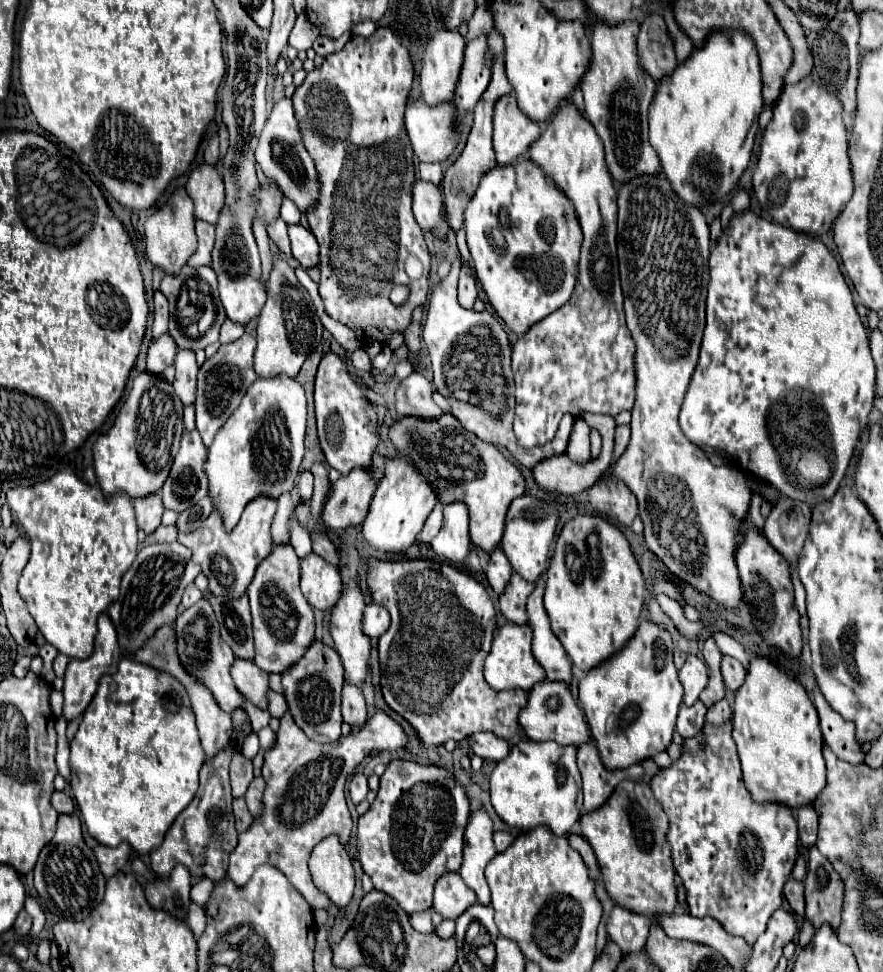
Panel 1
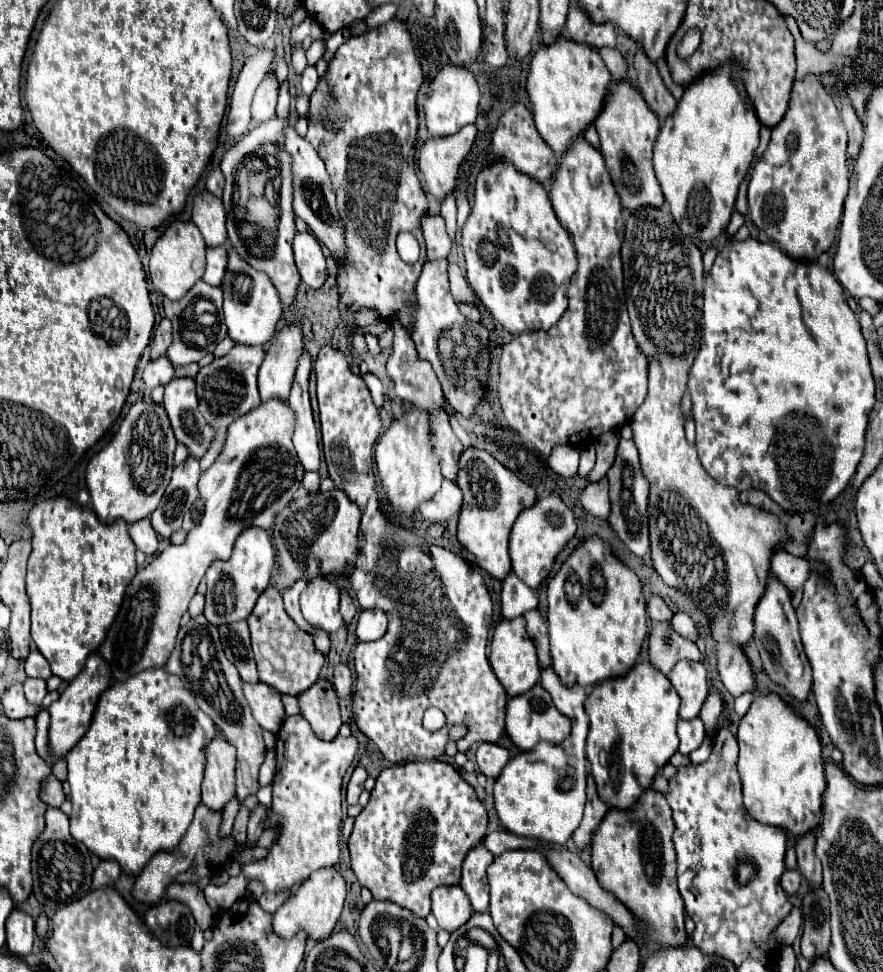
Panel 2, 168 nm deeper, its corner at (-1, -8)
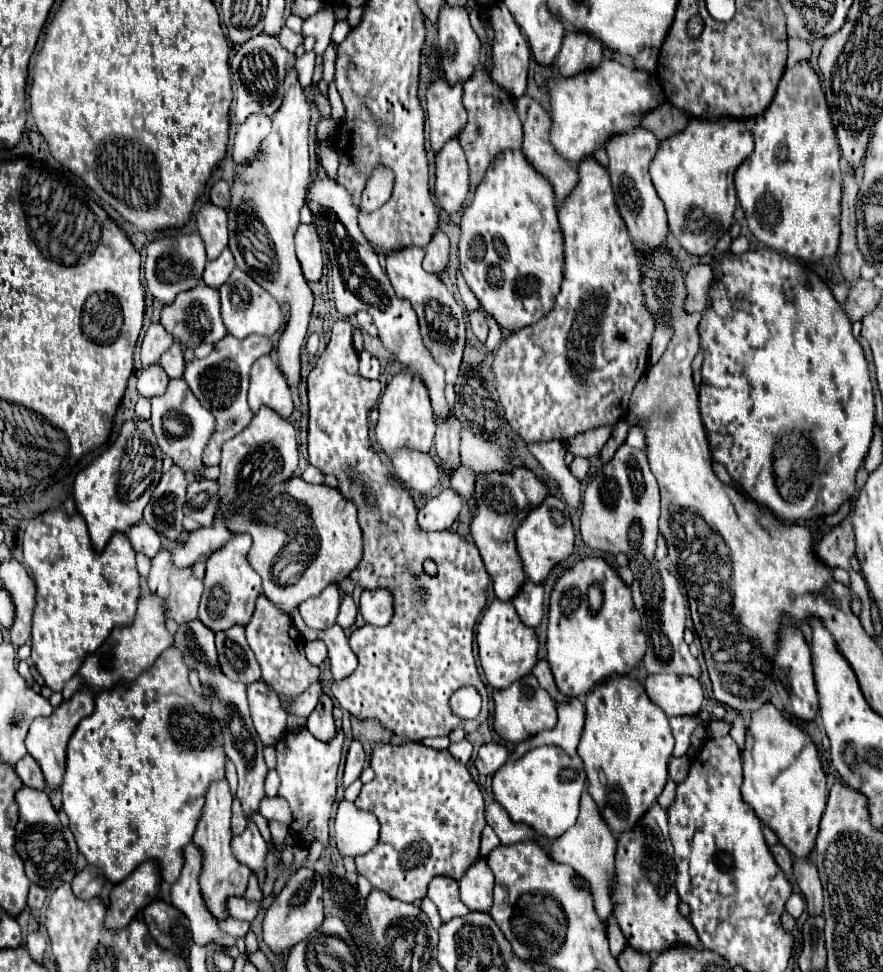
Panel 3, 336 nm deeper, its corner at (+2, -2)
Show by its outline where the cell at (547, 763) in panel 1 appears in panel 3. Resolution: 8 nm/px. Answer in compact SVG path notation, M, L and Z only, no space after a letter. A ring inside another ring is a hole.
M571 697L565 703L557 703L557 713L557 727L549 731L553 733L553 743L545 743L543 733L529 737L515 747L505 765L493 775L493 799L505 809L511 821L531 825L547 839L557 839L575 825L579 815L579 799L585 787L585 769L581 757L577 755L585 707L577 697ZM555 733L559 733L559 745L555 743Z

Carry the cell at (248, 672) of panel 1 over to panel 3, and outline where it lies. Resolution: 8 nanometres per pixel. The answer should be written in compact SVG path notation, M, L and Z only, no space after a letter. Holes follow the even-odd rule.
M261 679L247 685L247 699L253 725L265 745L275 745L287 725L287 713L281 709L279 695Z

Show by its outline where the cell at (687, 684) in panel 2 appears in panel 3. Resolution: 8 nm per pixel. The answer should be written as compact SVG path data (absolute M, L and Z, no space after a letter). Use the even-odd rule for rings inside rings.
M649 675L645 689L667 717L699 713L703 703L703 687L691 675Z

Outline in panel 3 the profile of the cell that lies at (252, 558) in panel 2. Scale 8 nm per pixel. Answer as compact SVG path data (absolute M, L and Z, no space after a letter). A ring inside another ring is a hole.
M239 533L235 535L219 553L213 553L207 559L205 573L205 589L199 603L199 619L213 631L229 629L231 625L247 625L251 619L255 599L261 593L261 577L251 569L247 561L247 553L251 549L251 535Z

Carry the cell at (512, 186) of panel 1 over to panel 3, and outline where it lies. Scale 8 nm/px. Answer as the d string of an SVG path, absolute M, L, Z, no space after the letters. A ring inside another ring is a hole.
M521 149L503 151L499 159L489 165L483 181L477 185L475 197L461 217L459 261L465 283L477 295L485 311L491 313L503 329L519 331L527 325L537 323L553 309L565 267L563 235L559 229L555 195L549 187L549 181L531 169Z

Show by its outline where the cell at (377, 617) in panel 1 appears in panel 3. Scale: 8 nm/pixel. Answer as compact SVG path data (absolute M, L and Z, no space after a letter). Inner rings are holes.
M383 589L363 591L359 611L369 625L387 625L391 619L391 593Z

